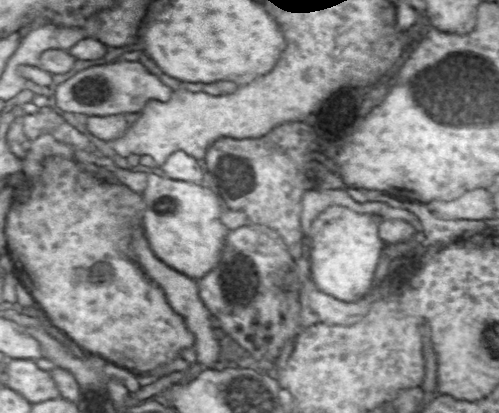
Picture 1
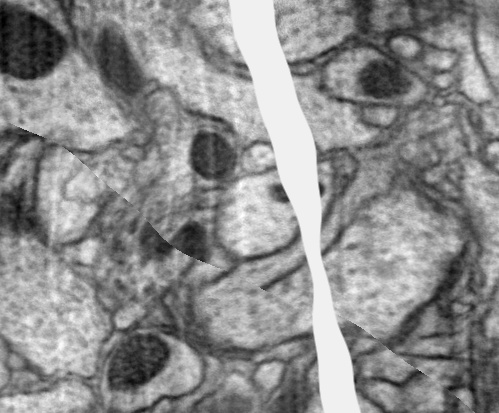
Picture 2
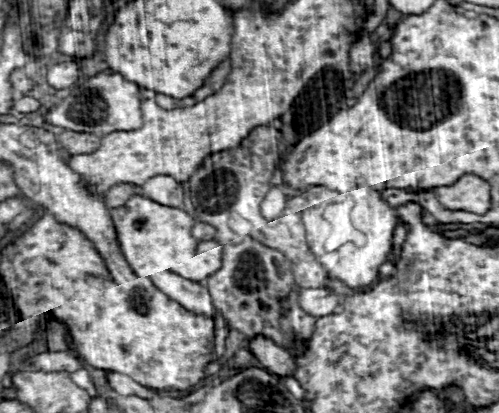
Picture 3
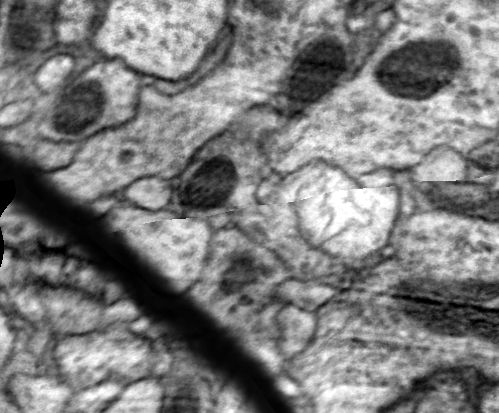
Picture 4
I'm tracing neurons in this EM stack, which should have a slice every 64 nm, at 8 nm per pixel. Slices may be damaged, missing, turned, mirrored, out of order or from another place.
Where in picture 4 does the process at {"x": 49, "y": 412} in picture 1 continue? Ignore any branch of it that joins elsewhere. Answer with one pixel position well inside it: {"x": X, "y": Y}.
{"x": 86, "y": 406}

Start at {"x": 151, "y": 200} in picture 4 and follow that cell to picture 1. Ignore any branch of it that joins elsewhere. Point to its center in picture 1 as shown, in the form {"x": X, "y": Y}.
{"x": 179, "y": 166}

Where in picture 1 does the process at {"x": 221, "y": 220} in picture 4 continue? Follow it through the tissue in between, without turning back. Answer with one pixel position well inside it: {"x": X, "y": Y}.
{"x": 236, "y": 220}

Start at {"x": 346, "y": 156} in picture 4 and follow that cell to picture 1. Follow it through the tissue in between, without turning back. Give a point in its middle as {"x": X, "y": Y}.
{"x": 466, "y": 108}

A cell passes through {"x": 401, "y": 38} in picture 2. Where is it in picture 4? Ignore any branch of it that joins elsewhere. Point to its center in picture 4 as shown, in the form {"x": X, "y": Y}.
{"x": 53, "y": 74}

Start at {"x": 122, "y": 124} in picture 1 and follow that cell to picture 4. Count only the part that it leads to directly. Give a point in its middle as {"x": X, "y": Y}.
{"x": 52, "y": 158}

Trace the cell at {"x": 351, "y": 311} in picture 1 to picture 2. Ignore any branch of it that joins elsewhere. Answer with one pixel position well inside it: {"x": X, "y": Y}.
{"x": 87, "y": 251}

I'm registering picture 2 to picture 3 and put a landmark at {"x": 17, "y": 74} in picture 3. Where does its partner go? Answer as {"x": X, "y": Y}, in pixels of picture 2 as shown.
{"x": 454, "y": 51}

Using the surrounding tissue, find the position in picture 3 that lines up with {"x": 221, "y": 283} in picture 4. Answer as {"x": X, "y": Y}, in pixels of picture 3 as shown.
{"x": 232, "y": 277}

